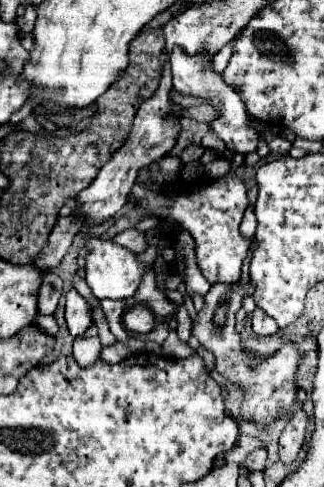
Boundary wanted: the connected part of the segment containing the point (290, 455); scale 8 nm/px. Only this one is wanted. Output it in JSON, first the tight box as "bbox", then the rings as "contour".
{"bbox":[280,410,308,464],"contour":[[[296,410],[280,434],[280,460],[284,464],[292,464],[296,460],[296,456],[304,444],[306,426],[308,426],[306,414],[302,410]]]}

